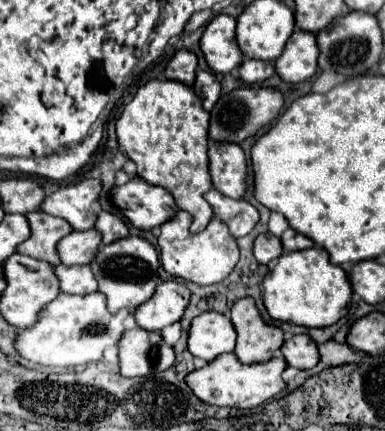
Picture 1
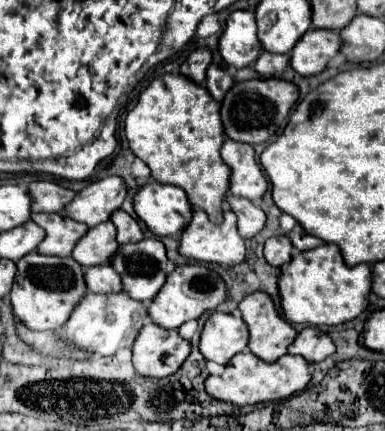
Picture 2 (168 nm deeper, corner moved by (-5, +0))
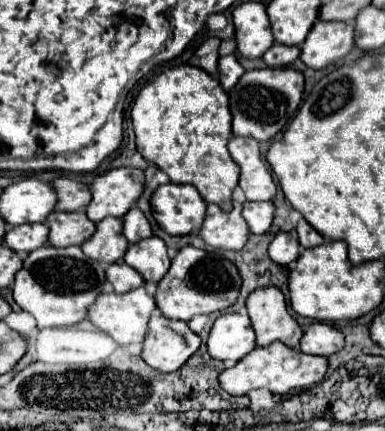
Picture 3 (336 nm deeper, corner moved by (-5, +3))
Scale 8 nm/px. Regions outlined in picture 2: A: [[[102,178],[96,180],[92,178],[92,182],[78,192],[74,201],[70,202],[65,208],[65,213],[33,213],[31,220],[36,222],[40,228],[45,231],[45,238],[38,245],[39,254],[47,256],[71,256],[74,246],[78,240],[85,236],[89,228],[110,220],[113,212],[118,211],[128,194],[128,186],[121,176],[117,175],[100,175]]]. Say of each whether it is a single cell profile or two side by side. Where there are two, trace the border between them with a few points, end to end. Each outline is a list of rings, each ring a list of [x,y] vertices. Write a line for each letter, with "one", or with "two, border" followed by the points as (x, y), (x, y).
A: two, border (64, 214), (67, 214), (76, 221), (83, 222), (89, 227)

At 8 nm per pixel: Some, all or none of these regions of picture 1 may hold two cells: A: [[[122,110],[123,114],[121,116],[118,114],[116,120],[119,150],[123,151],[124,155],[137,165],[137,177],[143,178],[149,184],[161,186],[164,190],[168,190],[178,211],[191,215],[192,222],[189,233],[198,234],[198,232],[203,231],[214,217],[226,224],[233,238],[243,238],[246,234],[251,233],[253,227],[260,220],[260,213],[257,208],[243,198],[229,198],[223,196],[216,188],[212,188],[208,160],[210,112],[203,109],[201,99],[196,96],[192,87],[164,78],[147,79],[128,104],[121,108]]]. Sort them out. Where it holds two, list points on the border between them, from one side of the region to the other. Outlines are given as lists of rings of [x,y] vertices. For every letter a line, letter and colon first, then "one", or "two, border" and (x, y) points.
A: two, border (211, 186), (203, 196), (214, 216)

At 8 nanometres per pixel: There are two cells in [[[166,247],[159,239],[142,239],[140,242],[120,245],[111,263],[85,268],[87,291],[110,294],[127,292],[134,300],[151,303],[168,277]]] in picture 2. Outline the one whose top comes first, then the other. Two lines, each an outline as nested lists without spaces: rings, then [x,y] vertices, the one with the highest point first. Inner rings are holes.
[[[142,239],[140,242],[120,245],[118,252],[112,257],[111,265],[122,277],[123,291],[134,300],[151,303],[164,286],[168,277],[168,258],[166,247],[159,239]]]
[[[111,263],[85,268],[87,291],[110,294],[123,292],[122,277]]]

